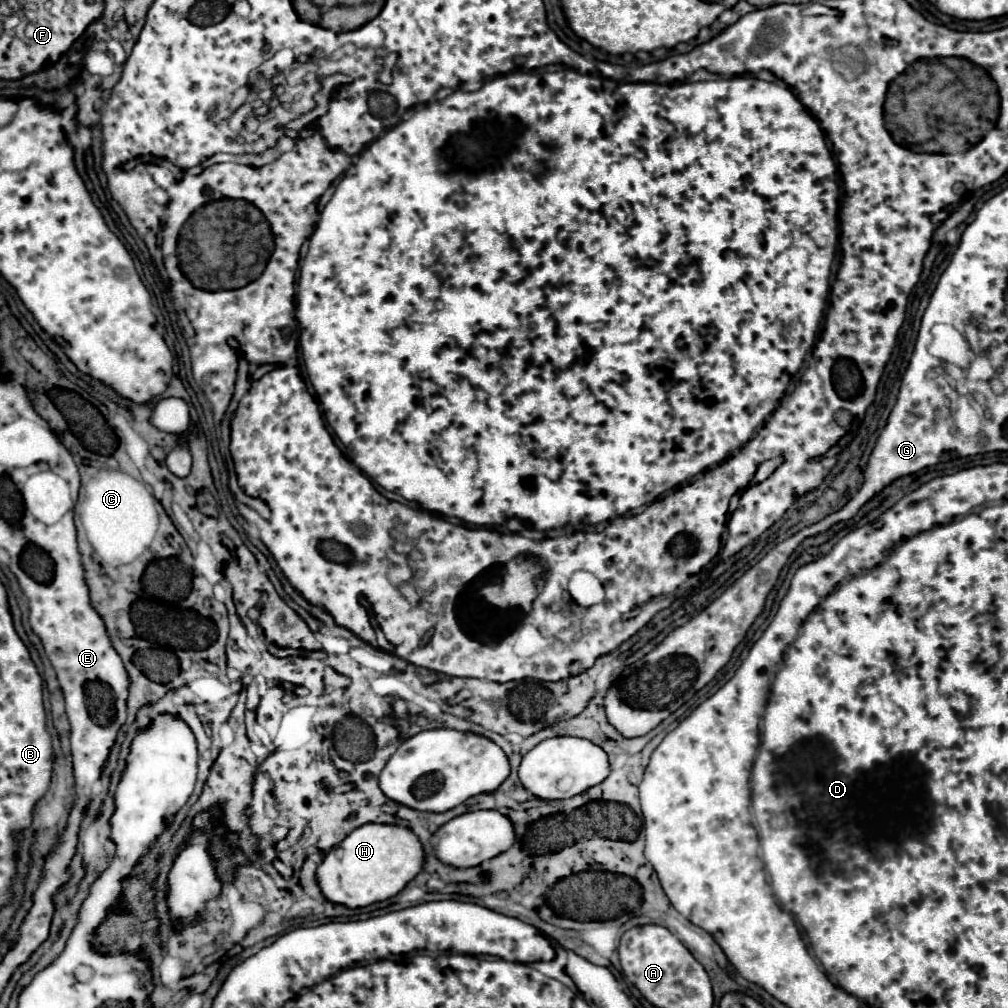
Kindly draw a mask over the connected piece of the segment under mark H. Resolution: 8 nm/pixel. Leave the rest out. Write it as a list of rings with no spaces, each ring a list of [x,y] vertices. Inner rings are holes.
[[[364,824],[326,854],[318,868],[318,884],[330,902],[362,908],[396,896],[422,868],[424,848],[410,828],[396,824]]]

